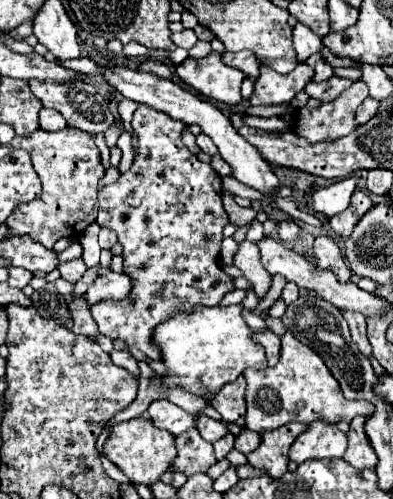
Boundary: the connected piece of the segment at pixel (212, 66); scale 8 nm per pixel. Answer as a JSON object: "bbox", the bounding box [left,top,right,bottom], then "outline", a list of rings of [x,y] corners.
{"bbox":[175,51,245,105],"outline":[[[215,51],[203,59],[187,57],[181,65],[177,65],[175,73],[179,81],[217,103],[239,105],[243,99],[241,81],[245,79],[245,75],[241,75],[241,71],[237,69],[225,67],[221,63],[221,55]]]}

